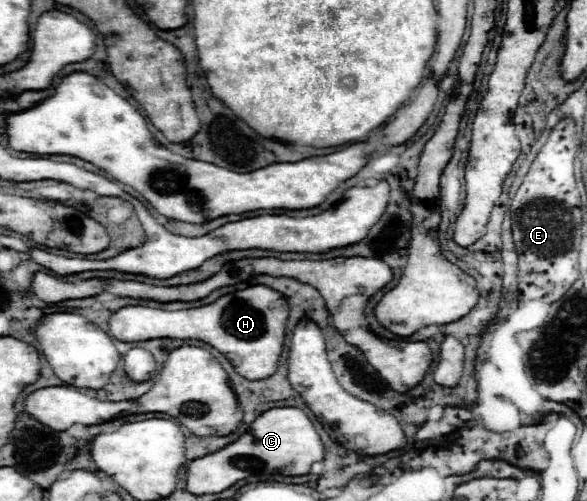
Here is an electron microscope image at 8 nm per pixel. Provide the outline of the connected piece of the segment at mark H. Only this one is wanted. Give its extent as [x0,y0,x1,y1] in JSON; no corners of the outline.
[109,285,287,379]

